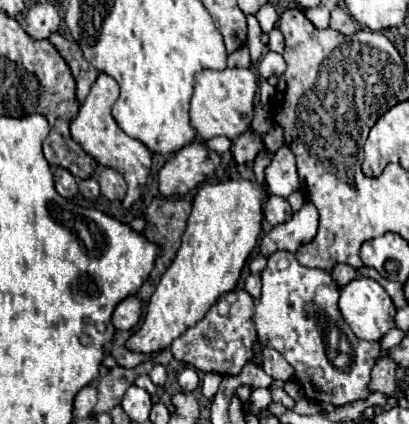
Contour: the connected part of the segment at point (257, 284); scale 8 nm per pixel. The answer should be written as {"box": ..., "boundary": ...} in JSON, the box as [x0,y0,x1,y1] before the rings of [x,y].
{"box":[246,275,262,299],"boundary":[[[248,275],[248,279],[246,279],[246,291],[254,297],[254,299],[258,299],[260,297],[260,287],[262,287],[262,279],[260,279],[260,275]]]}

